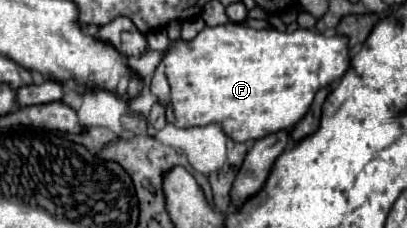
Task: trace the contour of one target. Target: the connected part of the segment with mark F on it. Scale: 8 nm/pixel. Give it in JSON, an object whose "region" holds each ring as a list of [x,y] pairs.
{"region":[[[223,23],[219,27],[205,27],[193,41],[183,41],[177,39],[169,45],[167,55],[163,57],[163,61],[159,63],[153,79],[151,79],[151,93],[159,99],[159,103],[165,107],[165,117],[169,123],[173,123],[175,127],[195,127],[195,125],[209,125],[209,123],[221,123],[223,129],[227,131],[227,135],[235,141],[249,141],[249,139],[261,139],[269,133],[277,133],[281,129],[289,129],[293,125],[297,125],[301,121],[301,117],[309,111],[311,101],[315,97],[315,93],[321,87],[331,85],[337,77],[341,77],[345,71],[349,69],[349,59],[347,59],[347,37],[343,35],[335,35],[335,37],[325,37],[321,33],[315,33],[311,29],[297,29],[293,33],[281,33],[277,29],[253,29],[253,27],[245,27],[245,25],[237,25],[237,23]]]}

